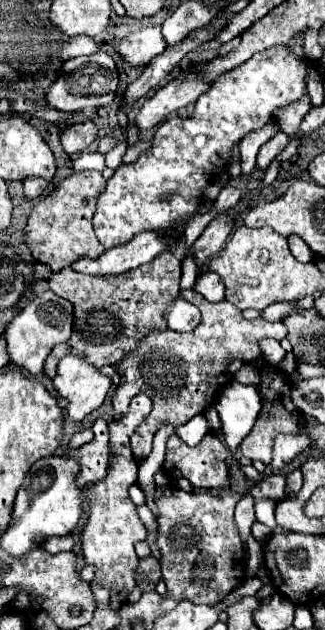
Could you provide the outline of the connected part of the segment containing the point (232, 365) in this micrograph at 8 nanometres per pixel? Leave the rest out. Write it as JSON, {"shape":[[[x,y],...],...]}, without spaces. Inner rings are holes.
{"shape":[[[193,289],[179,291],[179,295],[181,299],[201,309],[201,323],[191,333],[149,333],[145,339],[141,339],[137,351],[131,351],[131,355],[125,355],[125,359],[117,363],[121,383],[117,385],[113,395],[113,419],[121,419],[121,415],[125,415],[125,411],[129,409],[131,399],[139,393],[149,395],[149,399],[153,401],[151,415],[137,427],[129,441],[131,453],[137,461],[143,461],[151,453],[151,443],[159,427],[183,425],[193,415],[213,407],[217,401],[217,393],[231,381],[231,375],[239,367],[261,355],[261,339],[273,337],[281,341],[287,335],[287,329],[281,321],[269,323],[261,317],[243,319],[241,311],[229,301],[209,303]]]}

